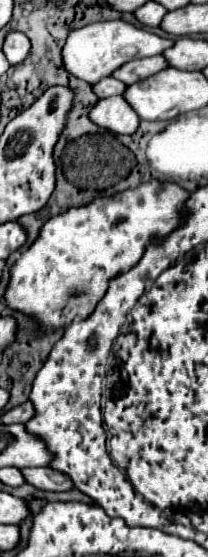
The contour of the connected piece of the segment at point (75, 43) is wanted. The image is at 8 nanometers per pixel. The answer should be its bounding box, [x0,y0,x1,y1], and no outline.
[61,21,173,85]

